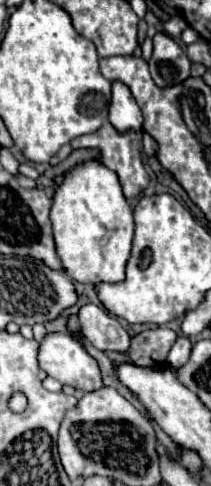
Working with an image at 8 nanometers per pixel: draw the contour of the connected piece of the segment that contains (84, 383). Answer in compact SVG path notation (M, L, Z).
M48 334L40 342L40 368L62 384L92 392L102 388L102 374L98 362L68 334Z

